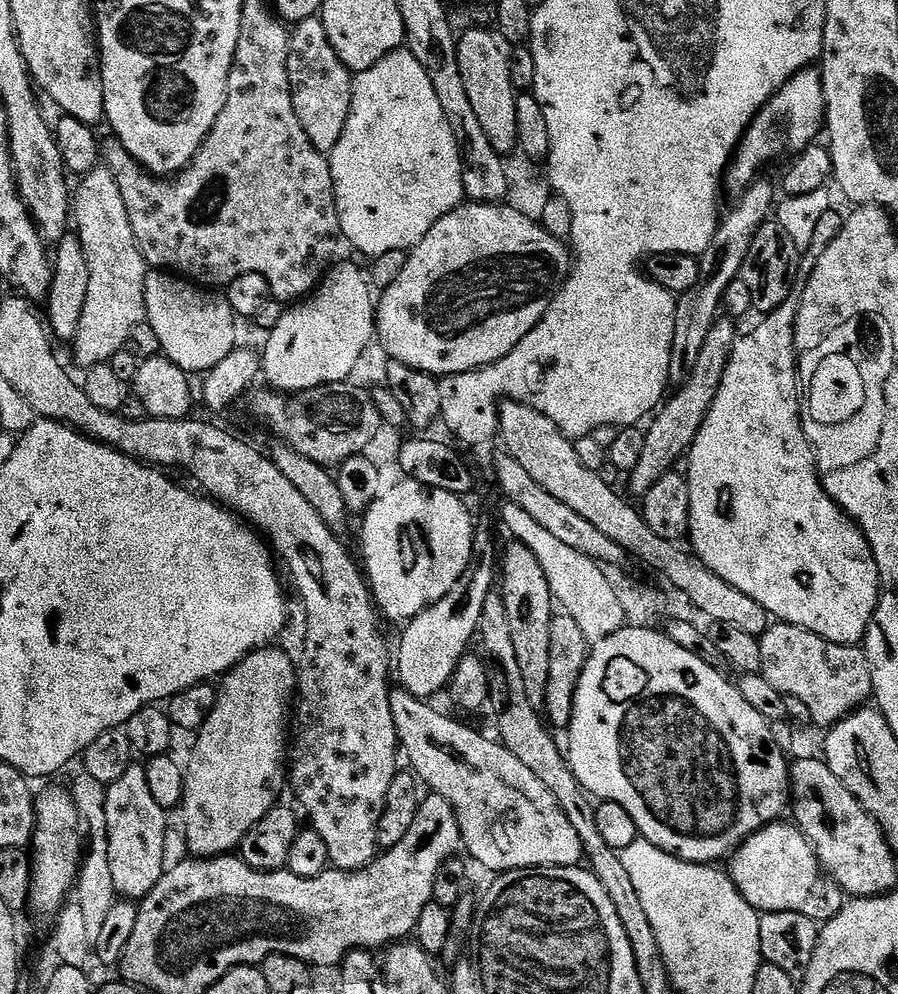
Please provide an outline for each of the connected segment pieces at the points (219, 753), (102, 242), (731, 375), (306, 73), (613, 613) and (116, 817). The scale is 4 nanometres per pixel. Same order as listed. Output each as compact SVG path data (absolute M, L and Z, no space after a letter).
M277 646L257 648L246 658L242 658L229 672L225 672L218 684L216 694L216 705L210 710L210 718L201 726L199 732L195 733L196 745L192 748L192 757L186 763L184 775L184 797L182 811L184 810L184 840L193 857L207 858L209 856L223 856L239 849L240 840L269 810L277 807L280 791L286 788L286 749L290 744L290 709L294 704L294 693L296 691L296 669L297 665Z
M97 166L81 177L77 184L70 208L76 237L89 264L89 282L72 347L77 362L89 368L111 361L112 356L123 348L133 328L147 319L145 278L148 267L137 246L122 194L110 170Z
M789 294L773 312L767 313L763 317L764 320L756 329L753 330L749 336L741 335L736 343L732 346L732 356L728 360L726 366L726 374L722 378L722 382L718 386L718 394L714 398L714 402L710 406L710 410L706 414L706 418L702 422L702 426L698 430L698 434L694 438L691 448L686 453L686 461L688 460L688 472L686 471L686 479L688 481L688 493L690 494L690 522L688 523L687 539L692 540L690 543L691 551L697 558L703 562L710 570L714 570L714 574L718 574L718 578L722 578L722 582L730 582L730 586L734 586L738 590L742 590L742 594L750 594L750 598L754 598L754 602L758 602L758 606L762 606L768 611L769 617L775 618L777 621L793 624L799 628L804 628L808 632L818 634L822 638L826 638L835 644L851 644L853 646L859 645L864 638L864 631L867 630L872 616L876 612L876 603L880 601L880 575L878 574L878 562L872 553L872 547L868 545L868 539L864 537L864 531L856 525L856 521L843 512L836 503L830 498L830 494L826 494L826 490L820 484L820 474L816 471L816 461L812 447L808 445L808 439L804 433L804 423L800 421L800 394L798 391L798 351L795 344L795 316L799 309L799 299L795 295Z
M319 15L295 21L288 38L288 74L294 114L298 114L302 130L306 130L306 138L310 138L310 142L319 152L332 153L334 146L338 146L338 138L342 138L346 118L350 114L354 76L338 58L338 54L334 54L334 46L330 46L330 38L326 38L326 26L320 21Z
M508 502L505 508L498 513L499 519L504 519L508 532L513 541L524 544L538 560L538 566L542 566L542 574L546 576L546 582L552 591L552 599L562 607L563 615L574 618L582 634L588 640L589 645L595 646L604 641L607 636L614 634L618 629L625 627L622 607L618 603L617 595L613 587L606 582L606 577L600 569L599 563L592 560L586 554L578 553L573 547L566 546L561 540L534 522L525 510L517 504Z
M132 762L117 781L107 785L105 820L108 834L111 877L125 901L139 902L158 886L164 876L164 847L168 844L166 810L154 800L143 763Z

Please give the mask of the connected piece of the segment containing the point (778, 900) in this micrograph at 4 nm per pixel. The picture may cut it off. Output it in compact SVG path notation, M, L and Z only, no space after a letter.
M788 822L767 824L759 828L753 836L747 836L739 848L731 853L730 859L734 861L734 875L740 878L736 884L738 890L750 902L750 906L760 913L794 911L815 922L827 922L837 915L840 902L832 898L828 892L823 892L824 884L822 869L816 852L804 835L799 834L796 842L790 842Z

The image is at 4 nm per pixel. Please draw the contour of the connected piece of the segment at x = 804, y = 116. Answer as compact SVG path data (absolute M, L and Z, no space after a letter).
M815 67L791 76L782 87L760 108L744 129L743 136L735 147L734 155L726 168L726 184L735 190L743 190L761 175L760 172L771 160L787 157L807 148L821 135L824 118L824 91L822 78Z

